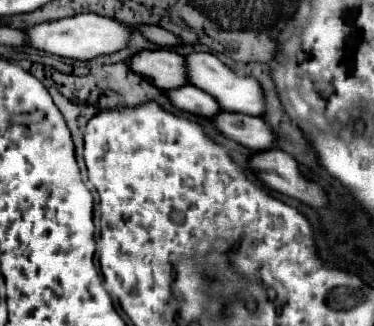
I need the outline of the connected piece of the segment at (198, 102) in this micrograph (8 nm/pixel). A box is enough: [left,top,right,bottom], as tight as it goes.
[167,86,223,116]

